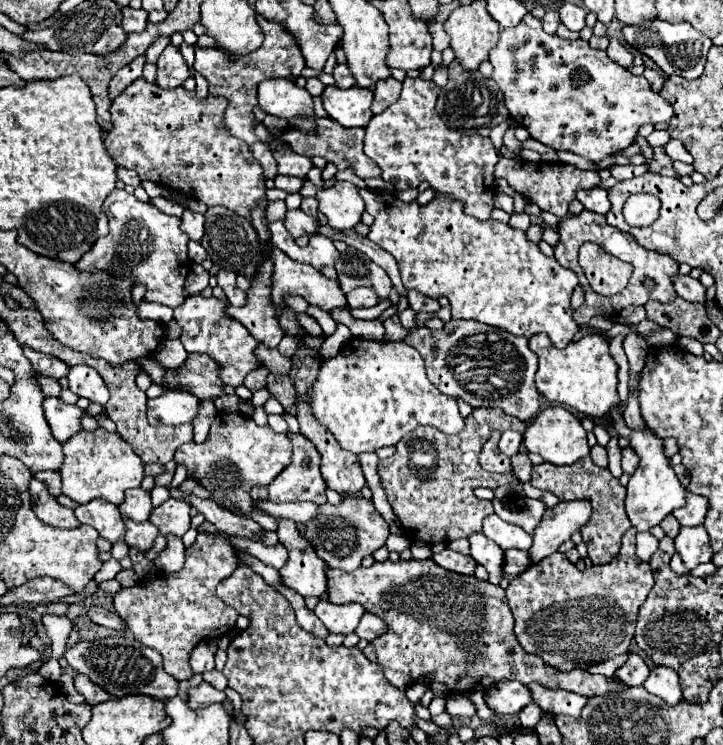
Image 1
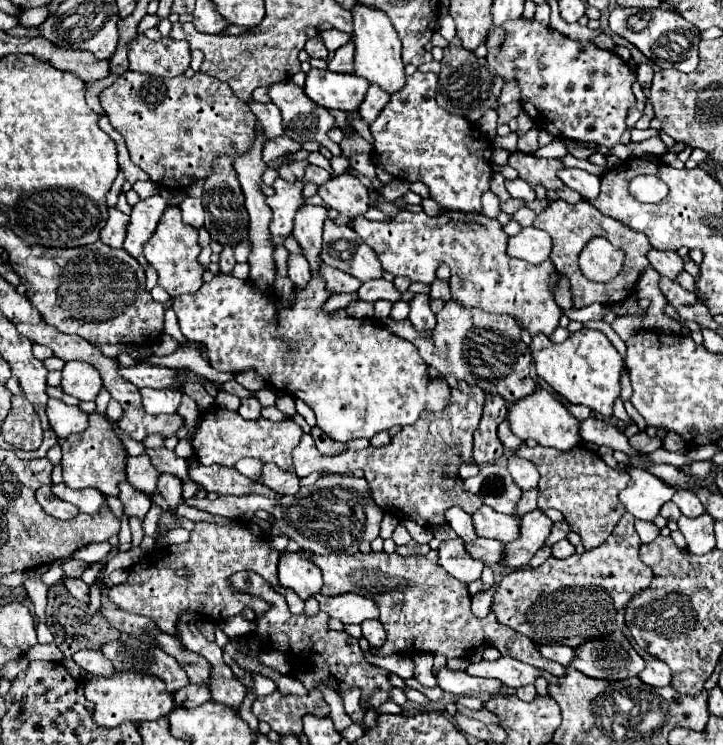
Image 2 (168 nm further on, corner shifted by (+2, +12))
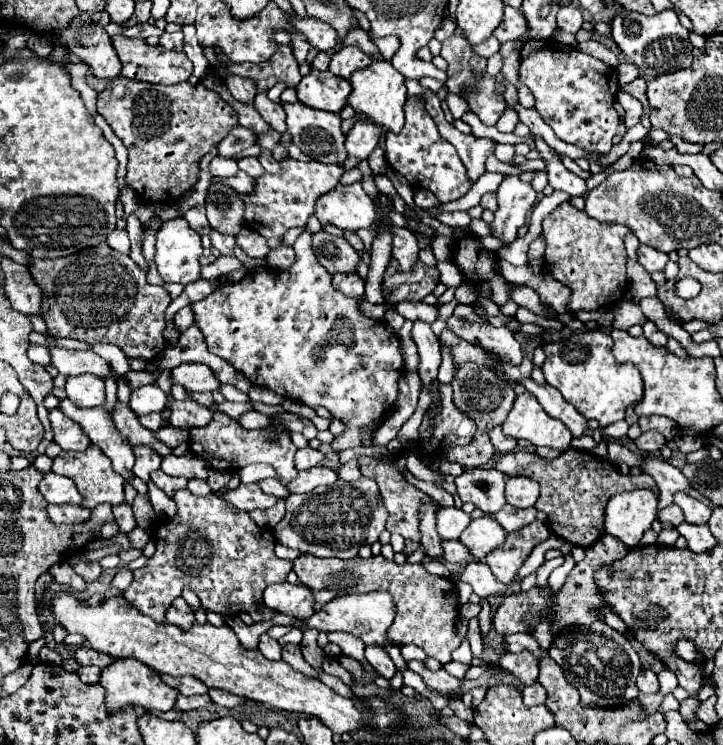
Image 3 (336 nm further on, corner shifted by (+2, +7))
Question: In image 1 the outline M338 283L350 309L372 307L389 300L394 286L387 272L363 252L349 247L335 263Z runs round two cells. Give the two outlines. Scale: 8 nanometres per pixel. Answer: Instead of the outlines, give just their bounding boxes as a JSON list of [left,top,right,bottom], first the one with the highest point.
[[335,247,394,301],[347,287,380,309]]

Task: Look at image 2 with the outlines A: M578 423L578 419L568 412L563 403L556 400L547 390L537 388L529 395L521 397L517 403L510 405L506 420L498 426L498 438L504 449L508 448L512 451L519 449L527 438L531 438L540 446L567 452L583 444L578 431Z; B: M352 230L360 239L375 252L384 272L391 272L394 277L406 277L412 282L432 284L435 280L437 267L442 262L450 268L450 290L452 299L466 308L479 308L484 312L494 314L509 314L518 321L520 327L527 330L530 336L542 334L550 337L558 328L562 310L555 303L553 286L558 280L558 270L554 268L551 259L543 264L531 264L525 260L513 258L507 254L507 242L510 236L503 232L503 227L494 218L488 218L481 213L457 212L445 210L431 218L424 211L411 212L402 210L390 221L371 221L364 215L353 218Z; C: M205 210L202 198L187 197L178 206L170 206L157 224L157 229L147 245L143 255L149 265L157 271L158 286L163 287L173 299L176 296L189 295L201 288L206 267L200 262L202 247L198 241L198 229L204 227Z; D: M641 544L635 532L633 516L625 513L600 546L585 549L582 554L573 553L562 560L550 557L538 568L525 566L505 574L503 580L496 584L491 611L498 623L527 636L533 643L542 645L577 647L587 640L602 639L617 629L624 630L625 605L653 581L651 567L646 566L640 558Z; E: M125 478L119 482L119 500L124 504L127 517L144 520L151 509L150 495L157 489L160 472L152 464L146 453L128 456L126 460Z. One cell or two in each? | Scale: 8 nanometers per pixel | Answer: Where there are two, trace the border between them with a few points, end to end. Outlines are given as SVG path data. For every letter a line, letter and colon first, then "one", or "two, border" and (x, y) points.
A: two, border (506, 418), (509, 429), (523, 441)
B: one
C: two, border (180, 207), (181, 218), (187, 224), (197, 229)
D: one
E: two, border (124, 478), (137, 488), (149, 495)

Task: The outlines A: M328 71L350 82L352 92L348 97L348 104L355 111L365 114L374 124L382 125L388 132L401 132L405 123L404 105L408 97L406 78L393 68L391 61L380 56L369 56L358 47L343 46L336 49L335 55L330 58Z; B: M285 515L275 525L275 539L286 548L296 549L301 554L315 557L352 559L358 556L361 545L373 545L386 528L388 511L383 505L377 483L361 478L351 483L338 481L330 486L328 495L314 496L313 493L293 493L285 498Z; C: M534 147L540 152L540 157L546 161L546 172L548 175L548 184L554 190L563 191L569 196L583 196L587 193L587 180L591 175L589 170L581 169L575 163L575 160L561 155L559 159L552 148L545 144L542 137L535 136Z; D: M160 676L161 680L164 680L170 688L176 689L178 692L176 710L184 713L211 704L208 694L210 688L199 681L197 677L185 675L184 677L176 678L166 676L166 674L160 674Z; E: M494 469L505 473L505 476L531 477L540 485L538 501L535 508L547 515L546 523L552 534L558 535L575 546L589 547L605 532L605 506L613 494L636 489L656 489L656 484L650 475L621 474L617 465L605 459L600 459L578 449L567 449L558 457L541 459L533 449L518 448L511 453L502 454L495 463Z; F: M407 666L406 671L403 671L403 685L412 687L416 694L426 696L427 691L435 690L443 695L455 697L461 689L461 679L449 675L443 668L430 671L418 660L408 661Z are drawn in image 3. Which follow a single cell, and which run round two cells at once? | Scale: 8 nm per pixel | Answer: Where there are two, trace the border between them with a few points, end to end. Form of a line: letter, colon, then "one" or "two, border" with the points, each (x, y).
A: two, border (370, 56), (368, 64), (363, 68), (357, 69), (348, 80)
B: one
C: two, border (560, 159), (564, 166), (585, 179)
D: two, border (178, 694), (180, 693), (185, 696), (207, 694)
E: one
F: two, border (407, 668), (414, 670), (430, 689)

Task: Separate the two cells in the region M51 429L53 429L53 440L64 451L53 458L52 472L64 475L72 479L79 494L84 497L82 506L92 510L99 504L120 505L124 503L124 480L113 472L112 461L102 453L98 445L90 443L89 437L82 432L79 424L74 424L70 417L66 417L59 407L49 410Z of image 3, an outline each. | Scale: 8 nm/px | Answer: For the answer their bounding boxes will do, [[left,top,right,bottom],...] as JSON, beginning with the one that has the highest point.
[[49,407,90,451],[52,443,124,510]]

